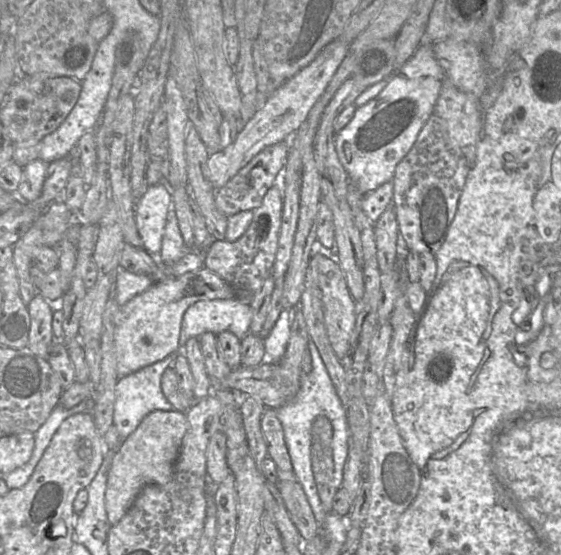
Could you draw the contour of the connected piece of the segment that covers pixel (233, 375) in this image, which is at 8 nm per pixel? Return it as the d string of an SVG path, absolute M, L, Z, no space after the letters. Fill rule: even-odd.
M297 310L295 319L290 328L290 337L283 358L278 363L266 363L256 367L239 366L233 368L231 373L222 382L222 387L231 389L234 393L243 394L245 396L253 396L266 408L278 409L284 404L292 400L297 394L300 387L301 364L304 352L308 349L308 341L310 340L307 325L301 310Z

